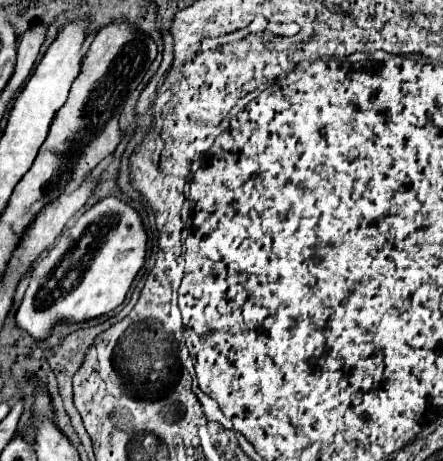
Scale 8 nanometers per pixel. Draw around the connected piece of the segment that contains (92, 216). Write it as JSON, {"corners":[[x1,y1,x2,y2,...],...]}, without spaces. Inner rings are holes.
{"corners":[[118,197,90,203,76,221,40,255,22,303,16,309,16,325,34,341,50,337,56,325,92,321,124,303,132,281,144,267,148,233,134,207]]}

